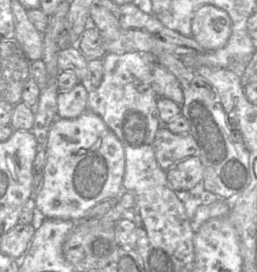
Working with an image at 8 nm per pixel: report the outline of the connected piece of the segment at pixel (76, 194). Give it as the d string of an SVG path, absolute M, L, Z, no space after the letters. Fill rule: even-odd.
M85 110L74 119L56 118L48 134L43 184L35 195L36 208L45 218L82 221L96 204L121 195L124 172L124 147L100 116Z

